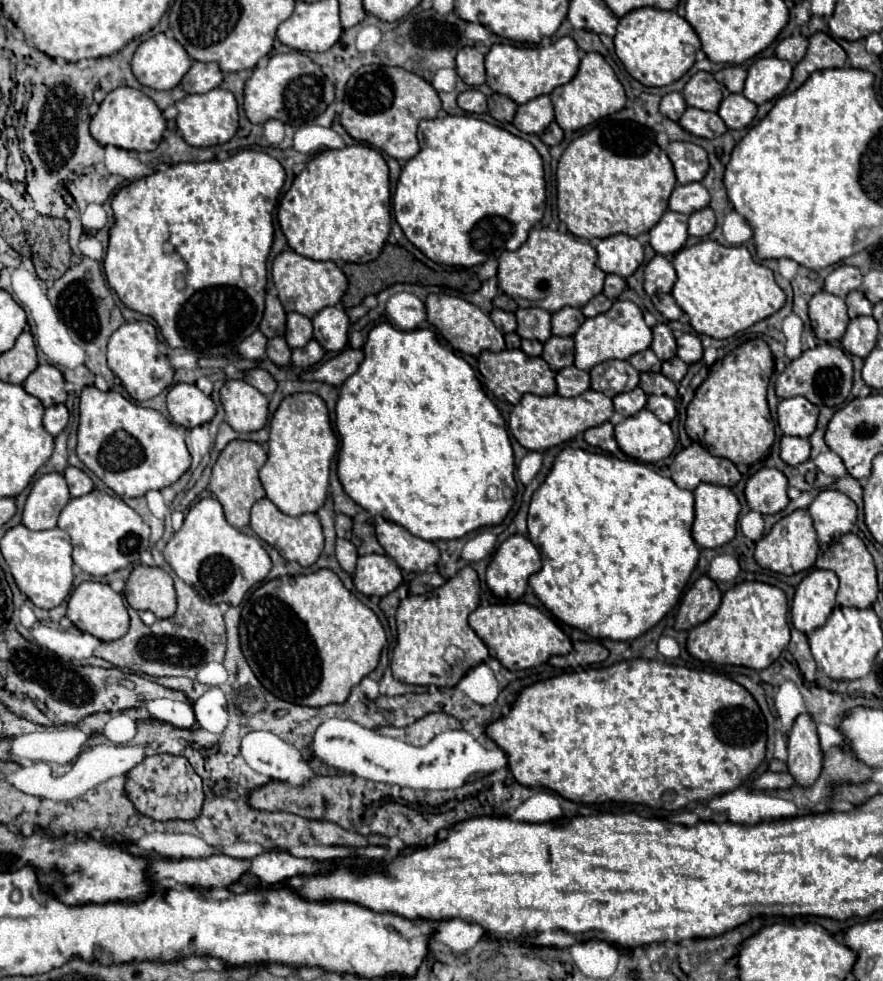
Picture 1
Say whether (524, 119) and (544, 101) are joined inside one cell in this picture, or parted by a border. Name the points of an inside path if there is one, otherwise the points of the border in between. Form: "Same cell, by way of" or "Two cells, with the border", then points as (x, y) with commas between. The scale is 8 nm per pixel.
Same cell, by way of (541, 123)

